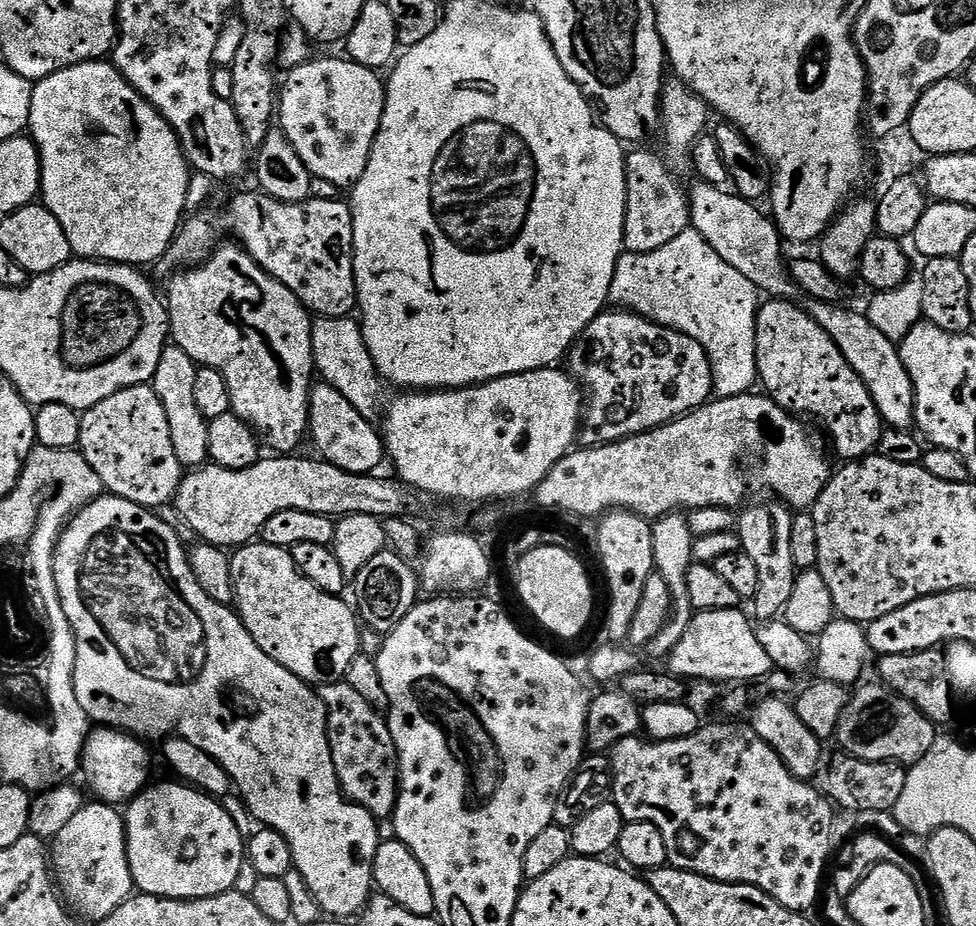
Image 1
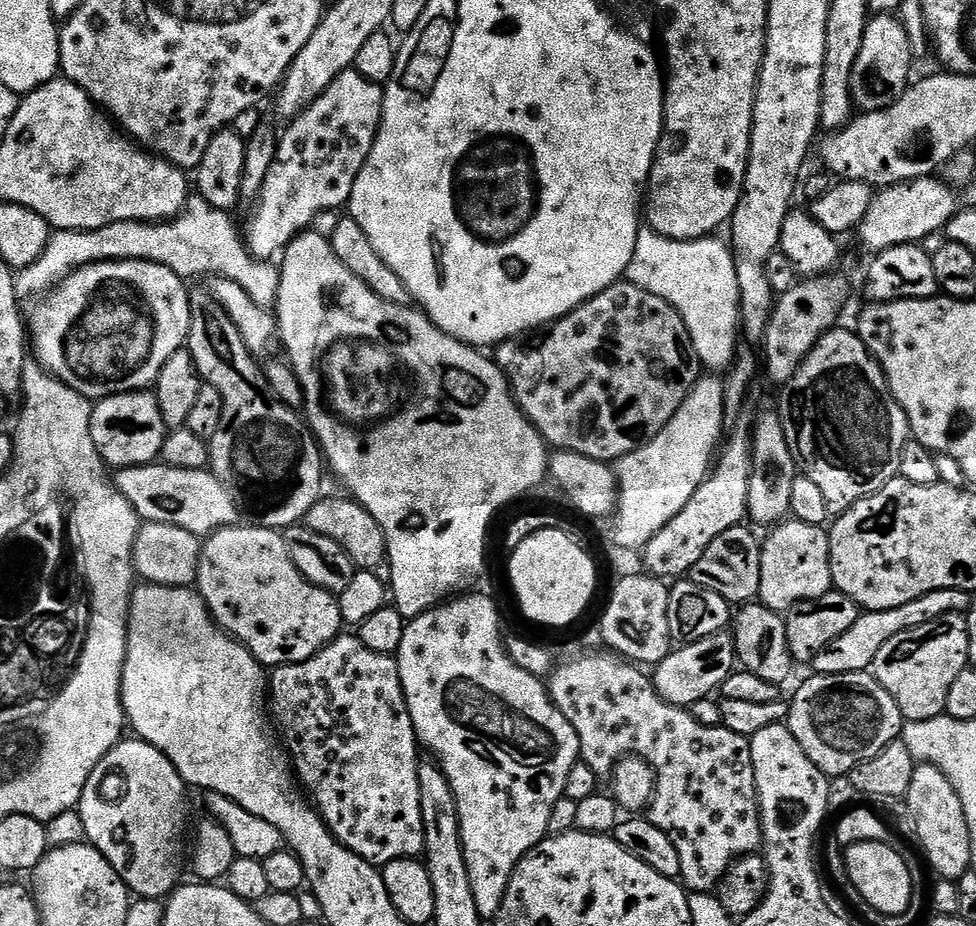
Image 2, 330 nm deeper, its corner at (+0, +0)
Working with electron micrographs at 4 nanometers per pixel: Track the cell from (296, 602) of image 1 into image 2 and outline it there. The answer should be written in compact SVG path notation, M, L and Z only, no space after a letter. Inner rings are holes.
M219 528L203 541L196 584L212 619L240 641L259 664L275 670L286 664L306 662L314 654L341 635L344 619L340 613L339 599L333 593L311 584L294 566L286 550L283 535L275 528Z

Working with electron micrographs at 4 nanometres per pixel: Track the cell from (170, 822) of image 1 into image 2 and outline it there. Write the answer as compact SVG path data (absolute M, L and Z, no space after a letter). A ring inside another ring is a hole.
M139 738L121 739L94 766L94 774L82 790L78 811L85 826L87 843L92 844L114 866L122 878L129 893L141 900L159 900L172 895L177 887L176 863L180 860L180 851L184 848L184 827L188 824L188 792L178 770L162 750L150 746Z

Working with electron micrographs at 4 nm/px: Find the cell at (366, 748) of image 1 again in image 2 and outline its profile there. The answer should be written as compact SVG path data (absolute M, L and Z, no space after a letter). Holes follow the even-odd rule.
M341 634L306 662L286 664L271 673L270 712L274 717L274 724L278 732L278 727L280 727L281 733L279 732L279 735L282 737L283 747L292 761L299 783L303 785L307 795L314 801L316 811L323 818L325 826L332 831L332 837L337 842L346 846L346 850L358 854L358 858L375 864L381 870L390 862L410 860L423 853L426 834L422 822L422 798L418 798L418 770L420 769L422 752L418 747L414 722L410 718L410 710L406 706L406 694L402 690L402 678L398 674L398 662L395 655L387 656L386 654L378 654L378 650L370 650L370 646L366 646L366 642L362 642L359 635Z

